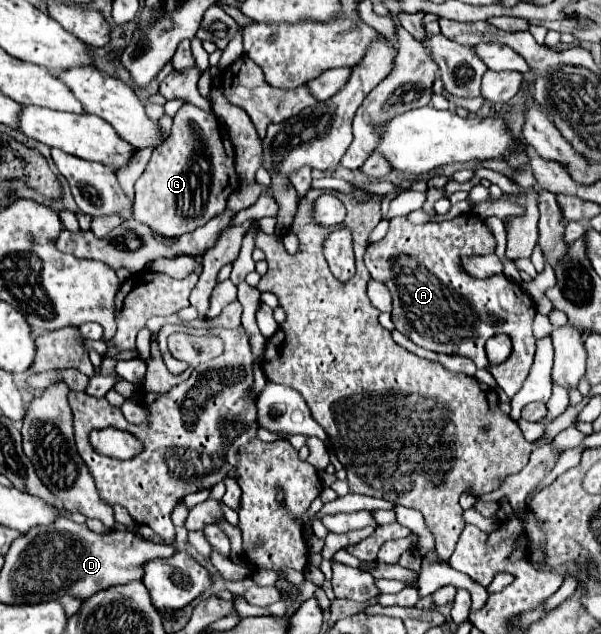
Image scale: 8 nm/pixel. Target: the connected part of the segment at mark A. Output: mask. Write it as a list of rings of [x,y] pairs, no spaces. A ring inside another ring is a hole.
[[[473,213],[459,215],[451,221],[431,225],[411,225],[405,217],[389,221],[389,233],[365,253],[365,265],[373,279],[387,285],[393,295],[391,319],[395,327],[411,337],[423,349],[435,353],[459,353],[475,361],[477,369],[487,369],[497,385],[513,397],[529,375],[535,357],[535,303],[505,275],[473,279],[461,271],[461,257],[495,253],[495,237],[487,223]],[[501,327],[511,339],[517,339],[508,362],[491,366],[485,355],[485,341]]]

